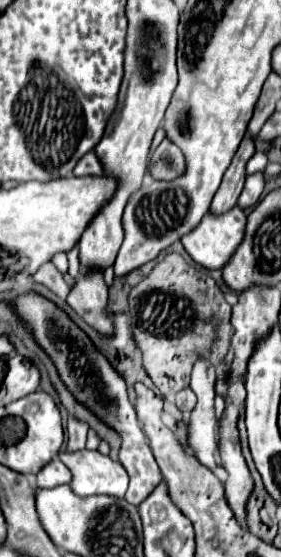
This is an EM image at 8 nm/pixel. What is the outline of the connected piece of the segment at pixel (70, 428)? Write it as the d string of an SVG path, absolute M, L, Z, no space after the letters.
M69 415L69 421L67 421L67 435L69 435L67 449L83 449L85 439L87 439L87 429L89 429L89 425L85 421Z

